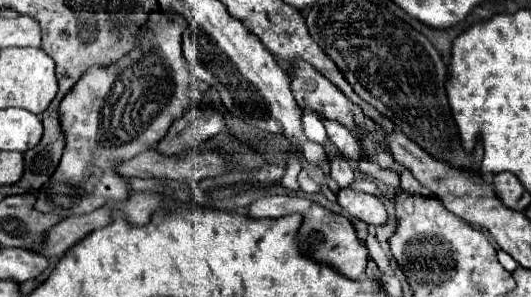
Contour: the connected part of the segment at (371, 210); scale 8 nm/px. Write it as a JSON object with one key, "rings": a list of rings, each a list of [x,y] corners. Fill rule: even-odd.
{"rings":[[[352,187],[338,191],[338,203],[354,217],[360,219],[372,227],[380,227],[388,221],[388,213],[384,209],[384,203],[368,193],[354,191]]]}

